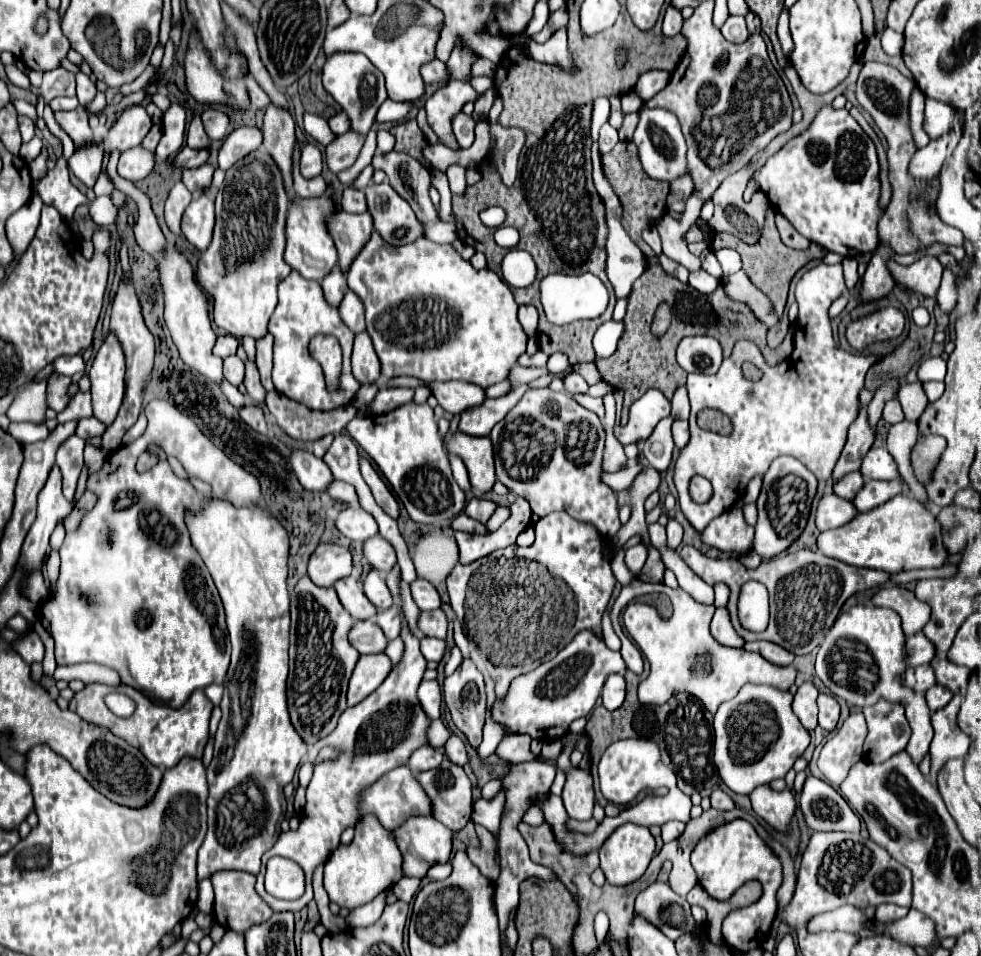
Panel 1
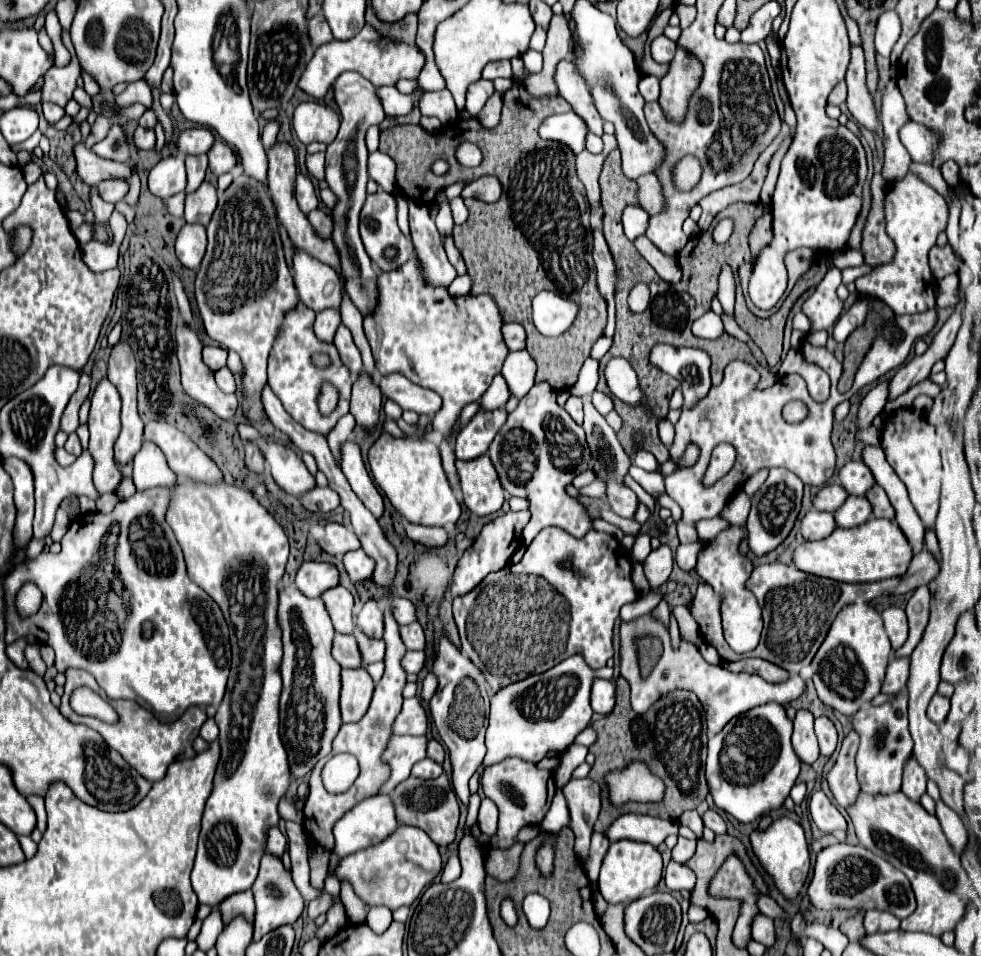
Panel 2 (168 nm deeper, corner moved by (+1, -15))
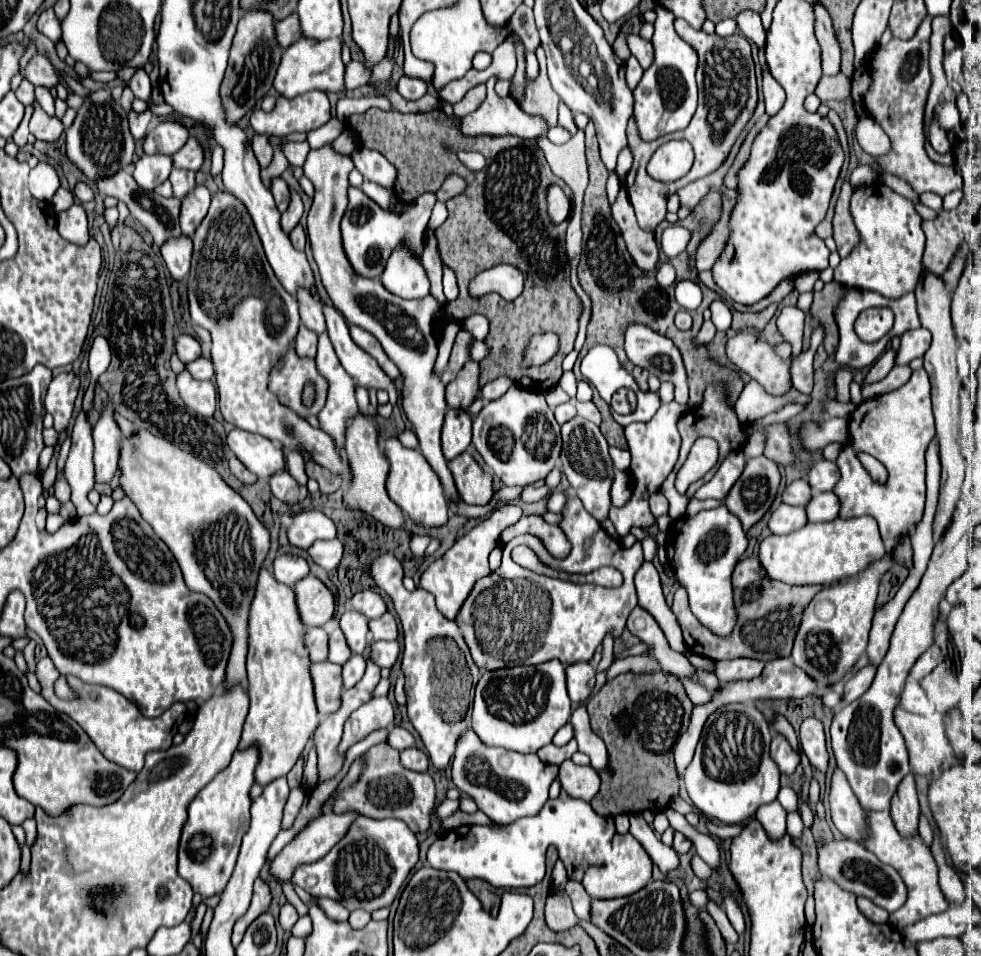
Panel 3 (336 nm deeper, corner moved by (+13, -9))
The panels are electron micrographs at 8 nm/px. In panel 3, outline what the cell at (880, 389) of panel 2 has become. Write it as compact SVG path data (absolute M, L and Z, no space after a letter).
M886 350L880 358L878 358L878 362L872 366L872 370L866 374L866 378L862 380L862 386L866 386L866 384L874 384L874 382L878 382L878 380L882 380L882 378L886 378L886 374L892 370L892 366L894 366L894 350Z

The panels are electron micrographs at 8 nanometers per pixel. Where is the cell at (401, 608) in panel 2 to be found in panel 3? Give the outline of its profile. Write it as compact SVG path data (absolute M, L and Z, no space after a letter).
M372 590L354 594L352 600L348 602L348 606L352 606L358 612L362 612L366 618L380 618L388 610L386 602L382 600L382 596L376 594L376 592L372 592Z

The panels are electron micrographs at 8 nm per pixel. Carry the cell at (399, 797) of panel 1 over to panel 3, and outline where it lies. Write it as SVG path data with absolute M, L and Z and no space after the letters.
M350 810L344 814L334 814L334 812L322 814L320 818L312 820L274 858L270 872L280 882L288 882L298 864L314 862L314 860L320 860L324 854L328 854L328 850L332 850L332 846L336 846L336 842L340 842L340 838L344 838L344 834L348 832L348 826L352 826L352 822L358 816L360 814Z

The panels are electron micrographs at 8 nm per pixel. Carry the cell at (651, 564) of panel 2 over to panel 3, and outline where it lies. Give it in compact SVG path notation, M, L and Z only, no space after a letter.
M644 562L640 566L640 570L636 572L636 578L634 578L634 584L636 584L636 592L638 592L638 604L656 618L662 632L666 634L670 648L680 654L686 654L688 648L684 646L678 618L672 614L672 610L666 604L662 586L660 586L660 578L658 578L658 570L654 568L652 562Z

